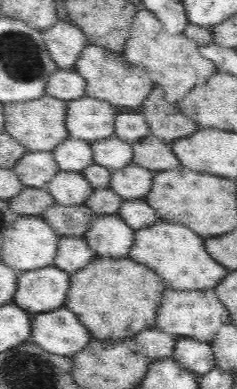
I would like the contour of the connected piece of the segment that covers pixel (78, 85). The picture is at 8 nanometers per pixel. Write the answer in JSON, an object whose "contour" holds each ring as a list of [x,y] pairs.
{"contour":[[[61,69],[48,77],[45,93],[71,101],[86,95],[86,81],[75,69]]]}

